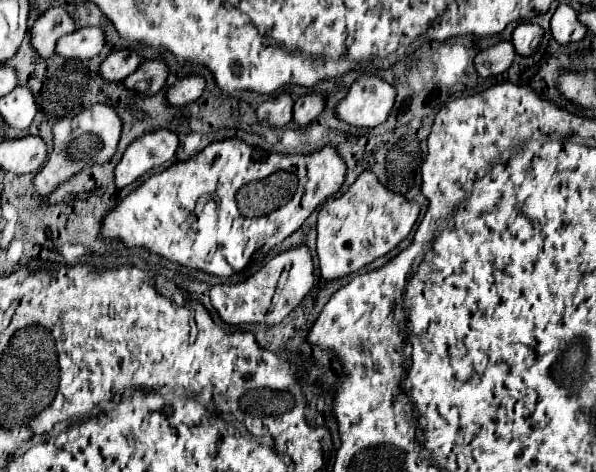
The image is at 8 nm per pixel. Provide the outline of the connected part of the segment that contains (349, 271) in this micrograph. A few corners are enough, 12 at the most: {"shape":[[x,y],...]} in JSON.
{"shape":[[365,171],[317,217],[330,281],[362,272],[411,231],[419,205]]}

